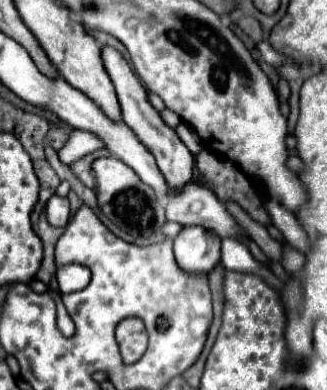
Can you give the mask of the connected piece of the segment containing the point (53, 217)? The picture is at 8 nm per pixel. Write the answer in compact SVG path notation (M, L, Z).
M52 196L48 200L46 206L46 216L48 216L48 224L56 226L56 228L64 228L70 220L70 204L68 198L60 198L60 196Z

